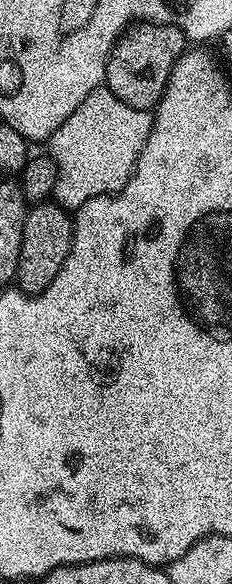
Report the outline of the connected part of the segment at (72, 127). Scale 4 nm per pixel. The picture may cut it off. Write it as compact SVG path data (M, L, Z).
M110 88L92 90L50 135L48 155L56 162L53 199L67 210L76 210L88 198L119 192L134 172L153 121L150 112L120 102Z

